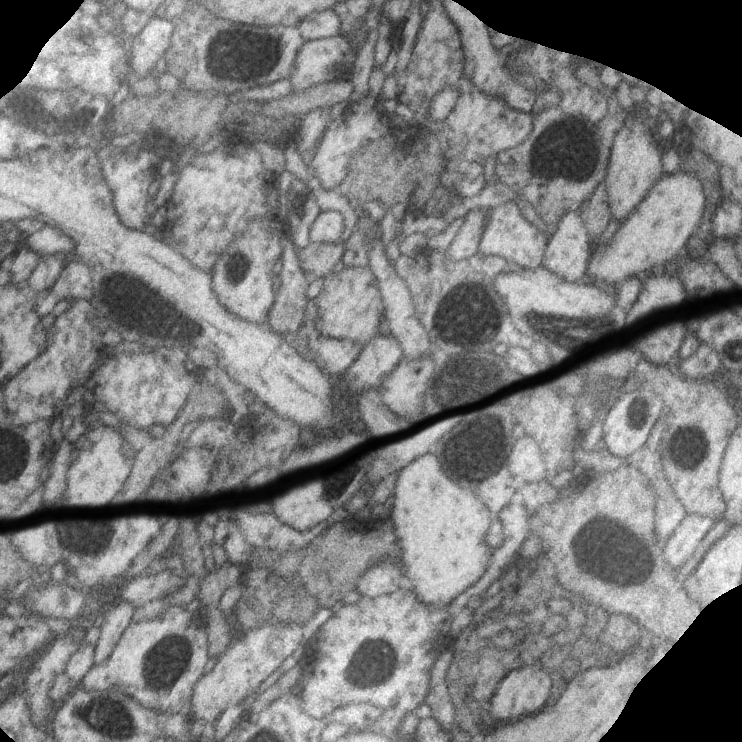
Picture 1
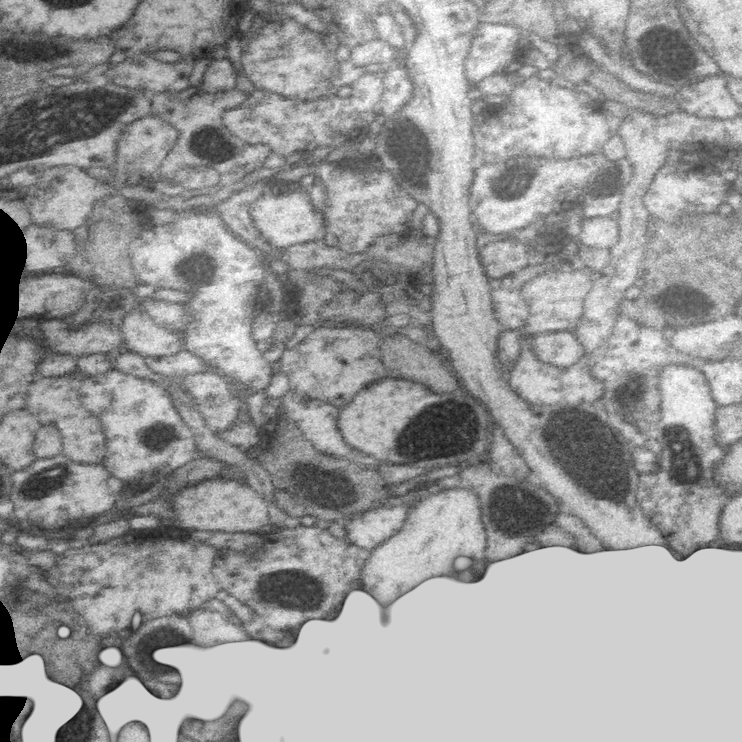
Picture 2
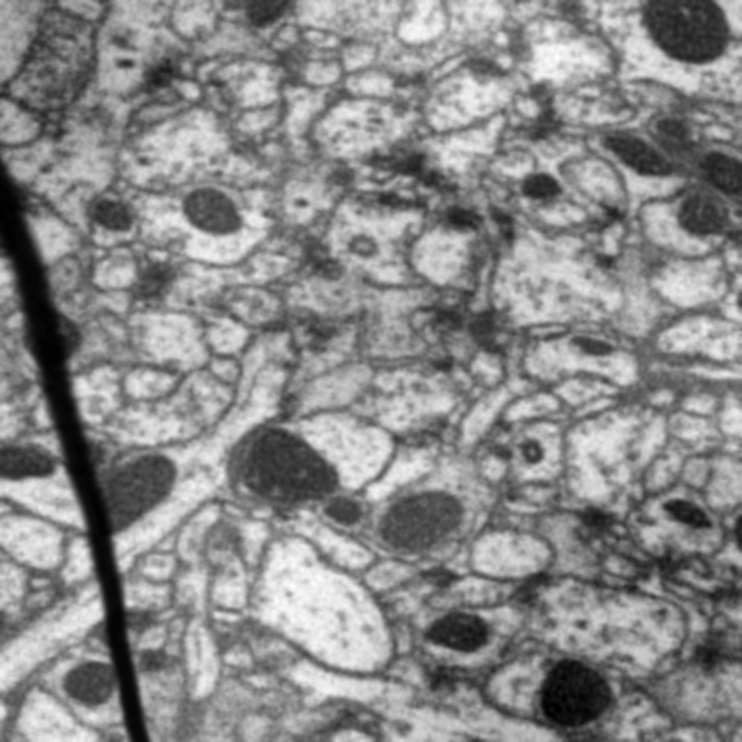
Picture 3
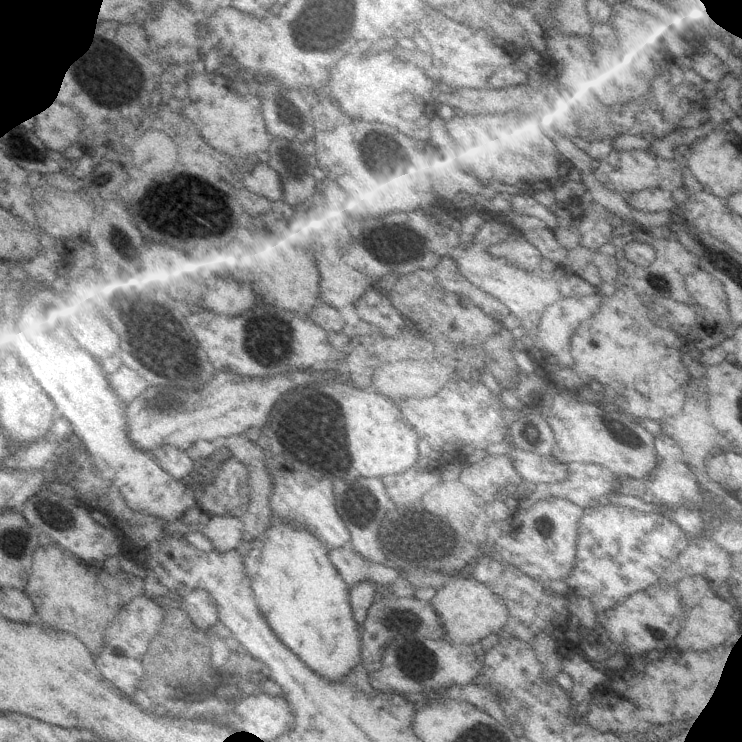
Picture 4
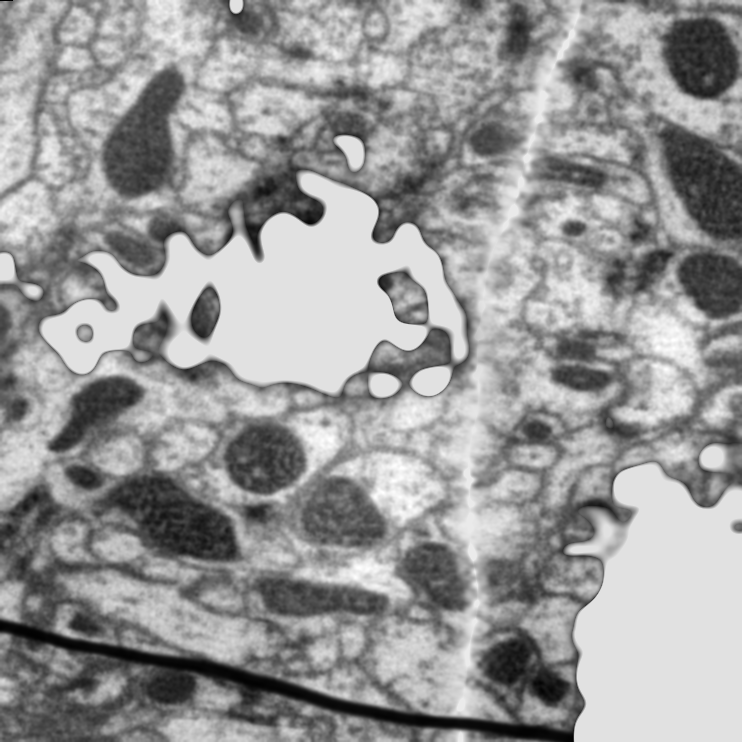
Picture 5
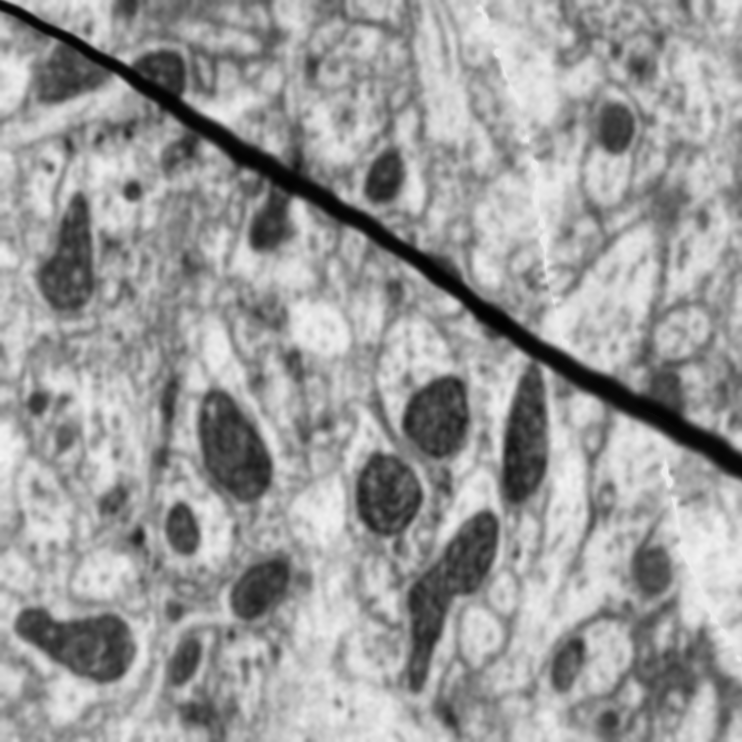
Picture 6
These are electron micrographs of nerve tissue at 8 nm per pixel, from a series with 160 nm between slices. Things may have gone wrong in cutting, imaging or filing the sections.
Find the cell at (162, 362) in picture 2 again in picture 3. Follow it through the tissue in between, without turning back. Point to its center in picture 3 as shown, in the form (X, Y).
(539, 403)

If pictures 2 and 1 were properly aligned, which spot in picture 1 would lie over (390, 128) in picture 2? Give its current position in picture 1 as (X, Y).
(110, 306)

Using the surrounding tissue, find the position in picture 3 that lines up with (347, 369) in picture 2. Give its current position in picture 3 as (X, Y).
(395, 407)

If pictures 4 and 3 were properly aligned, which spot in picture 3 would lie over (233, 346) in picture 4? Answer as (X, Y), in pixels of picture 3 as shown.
(156, 424)

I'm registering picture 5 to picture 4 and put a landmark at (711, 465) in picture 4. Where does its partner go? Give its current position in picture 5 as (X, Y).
(705, 362)

